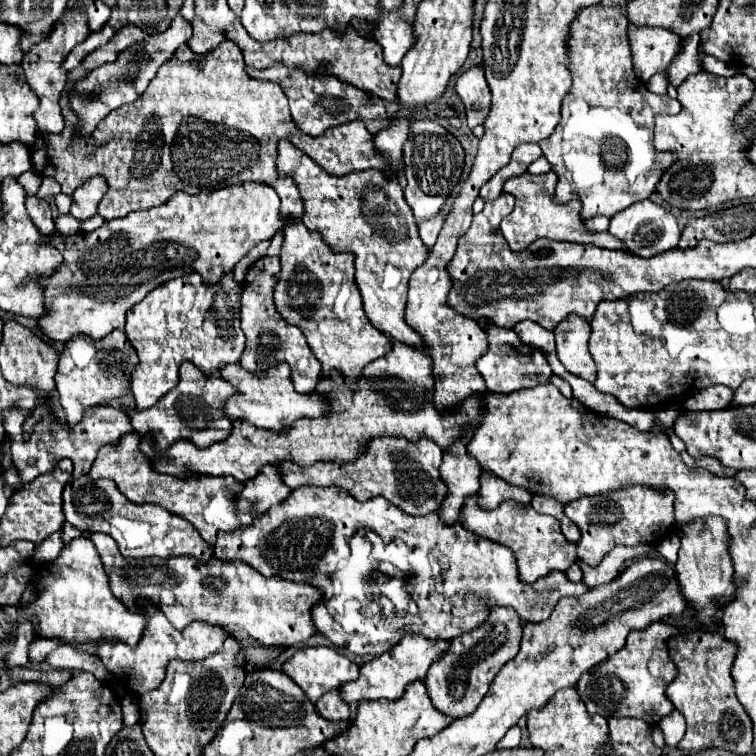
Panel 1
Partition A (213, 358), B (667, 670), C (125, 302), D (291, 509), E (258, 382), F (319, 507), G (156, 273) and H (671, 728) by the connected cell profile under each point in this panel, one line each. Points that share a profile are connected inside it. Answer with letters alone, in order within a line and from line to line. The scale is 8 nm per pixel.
A
B
C G
D F
E
H

